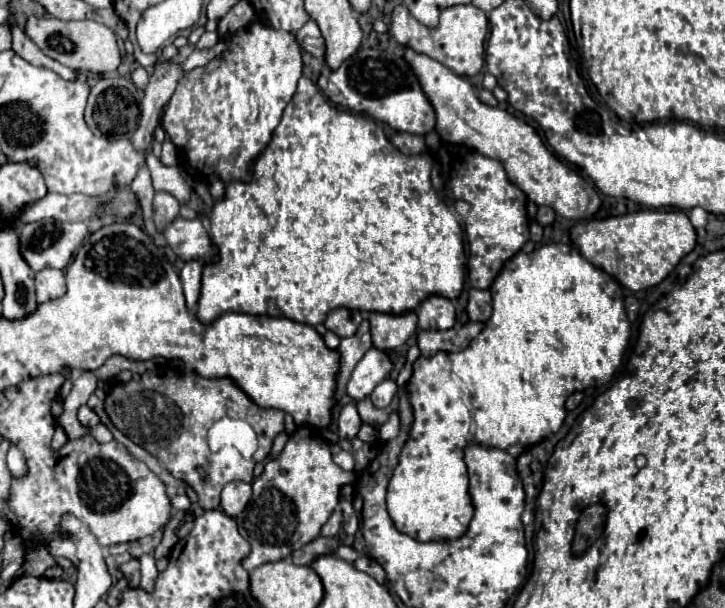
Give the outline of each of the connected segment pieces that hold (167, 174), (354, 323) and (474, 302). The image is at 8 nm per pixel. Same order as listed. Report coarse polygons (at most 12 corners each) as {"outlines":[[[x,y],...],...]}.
{"outlines":[[[146,154],[146,166],[156,192],[172,194],[188,204],[190,186],[180,168],[160,164],[154,154]],[[336,308],[324,318],[338,338],[352,336],[362,322],[360,312]],[[472,292],[470,320],[486,322],[492,314],[490,294]]]}

